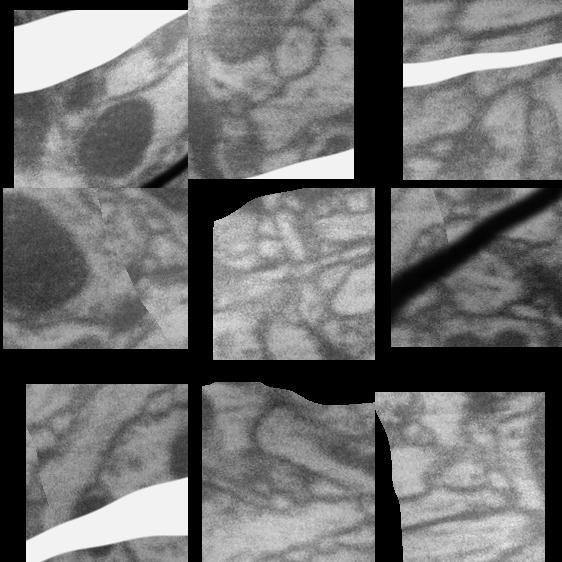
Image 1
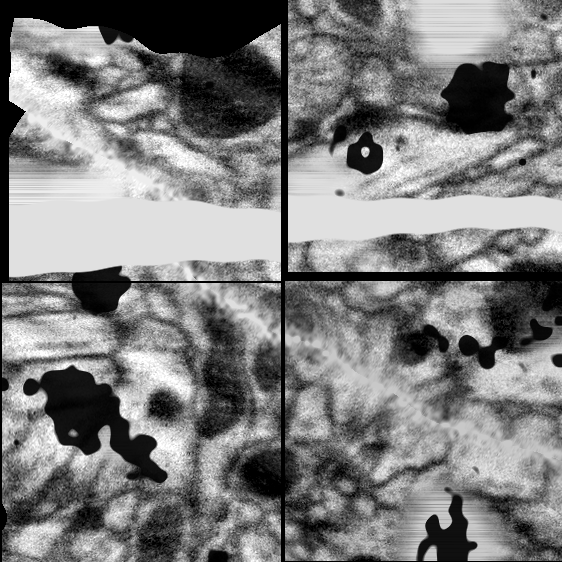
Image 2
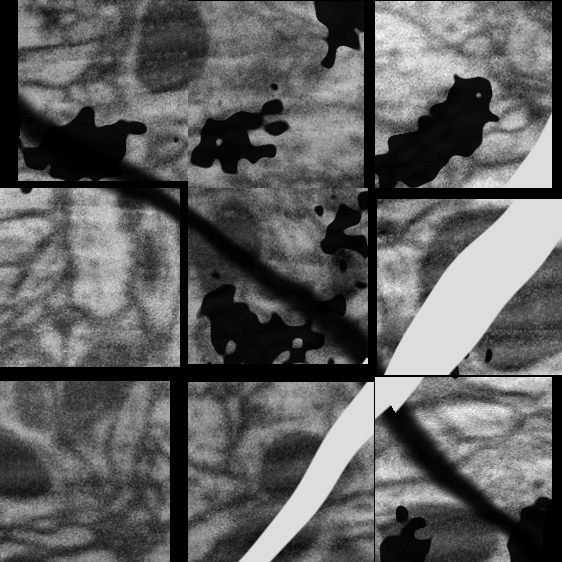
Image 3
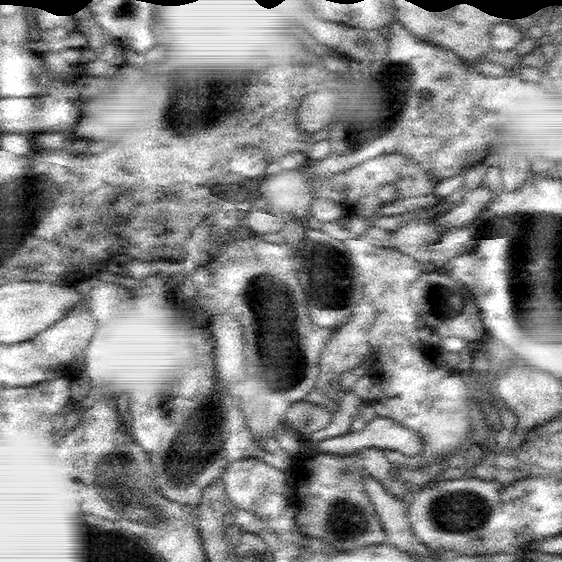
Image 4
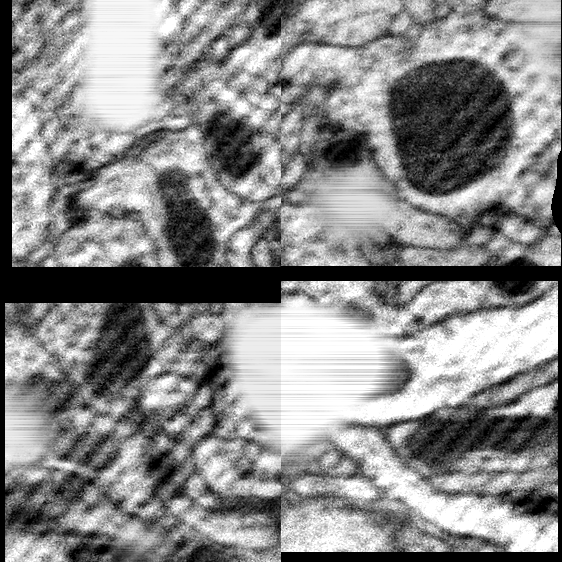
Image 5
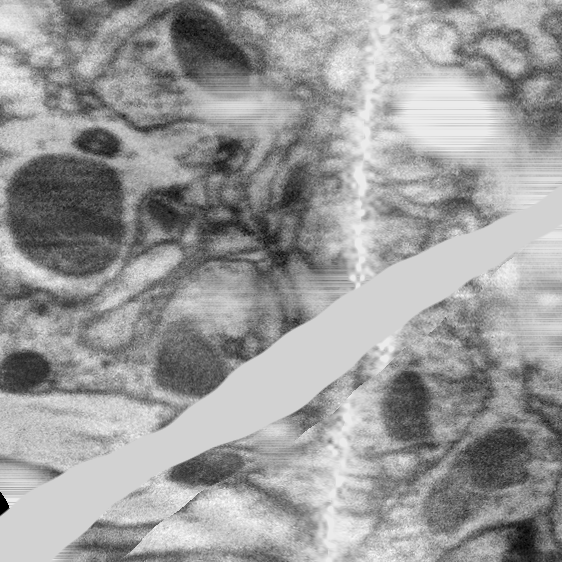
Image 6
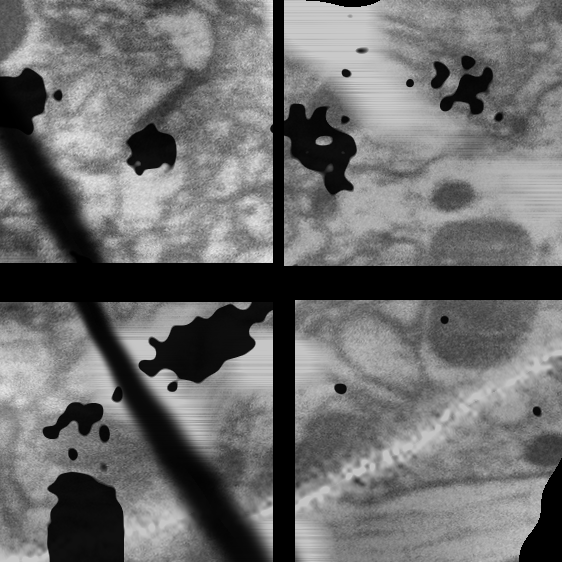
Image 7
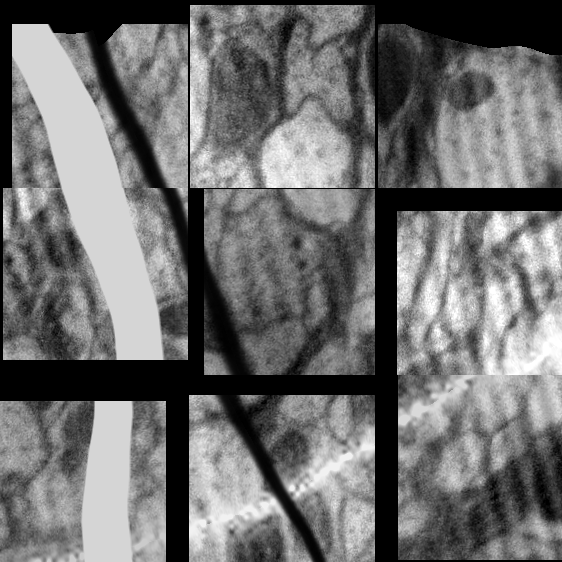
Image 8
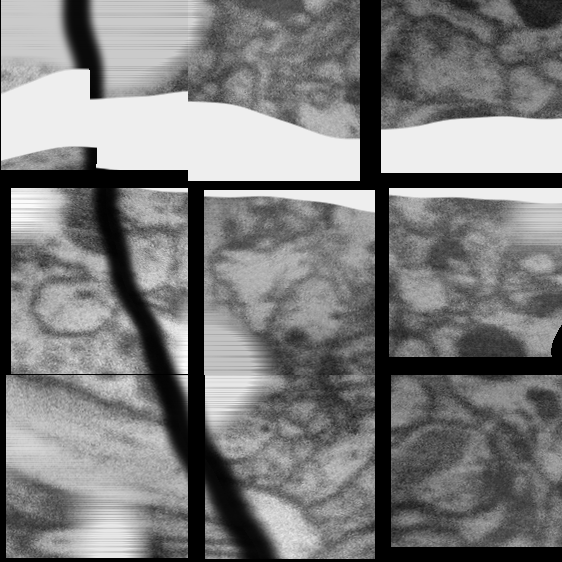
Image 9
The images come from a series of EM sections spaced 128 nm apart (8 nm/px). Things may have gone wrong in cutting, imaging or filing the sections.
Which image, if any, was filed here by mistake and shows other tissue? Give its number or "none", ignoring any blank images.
8

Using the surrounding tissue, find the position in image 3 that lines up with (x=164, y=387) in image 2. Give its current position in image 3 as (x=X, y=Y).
(x=108, y=252)

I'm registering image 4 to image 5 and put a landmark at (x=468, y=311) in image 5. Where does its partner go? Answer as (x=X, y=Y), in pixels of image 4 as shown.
(x=561, y=462)

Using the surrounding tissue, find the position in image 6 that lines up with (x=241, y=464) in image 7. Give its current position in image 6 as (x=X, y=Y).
(x=251, y=343)

